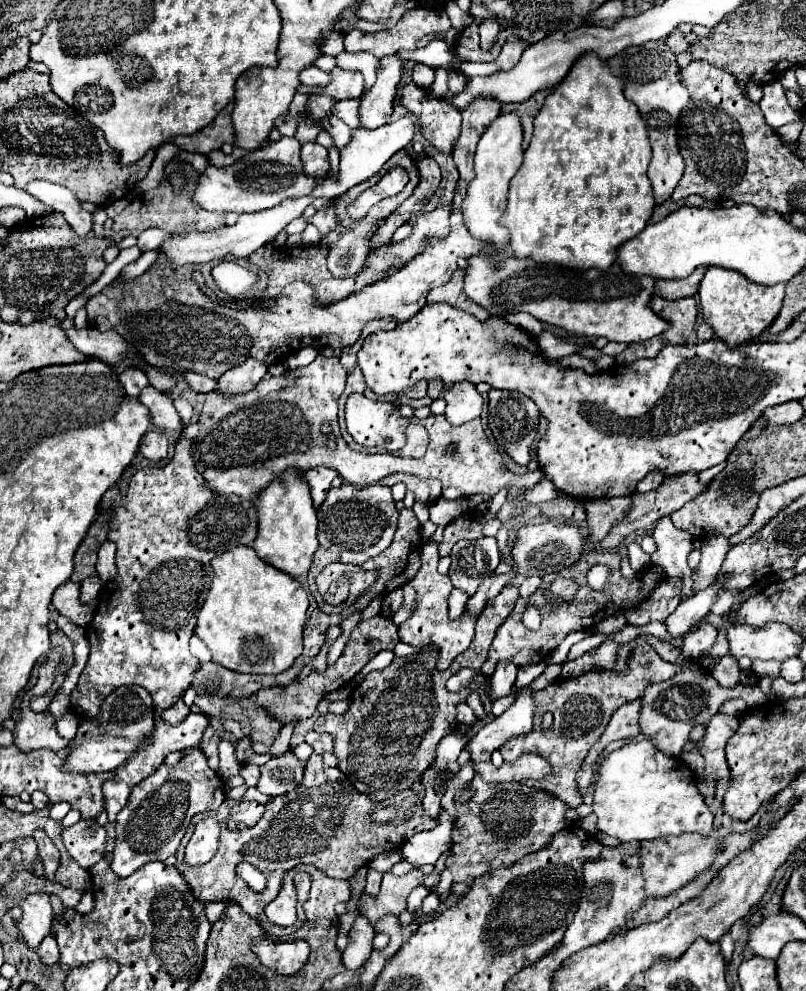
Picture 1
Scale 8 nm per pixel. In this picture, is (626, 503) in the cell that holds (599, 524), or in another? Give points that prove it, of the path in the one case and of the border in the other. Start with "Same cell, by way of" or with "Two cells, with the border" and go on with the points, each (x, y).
Same cell, by way of (613, 514)

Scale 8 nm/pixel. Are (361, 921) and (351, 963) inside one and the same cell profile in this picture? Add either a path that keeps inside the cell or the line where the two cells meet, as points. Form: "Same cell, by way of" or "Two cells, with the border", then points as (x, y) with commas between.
Same cell, by way of (361, 942)

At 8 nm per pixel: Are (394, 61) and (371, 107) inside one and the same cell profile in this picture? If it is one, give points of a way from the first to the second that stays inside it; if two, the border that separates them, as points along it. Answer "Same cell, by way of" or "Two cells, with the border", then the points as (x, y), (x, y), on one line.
Same cell, by way of (385, 88)

